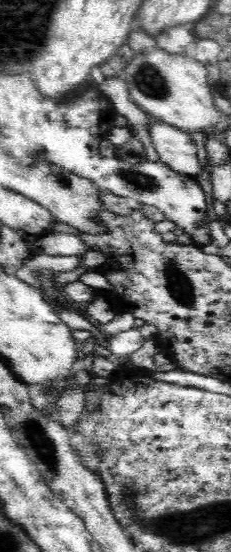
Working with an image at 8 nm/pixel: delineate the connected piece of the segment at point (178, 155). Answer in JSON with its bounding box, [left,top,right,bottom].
[149,120,202,176]

